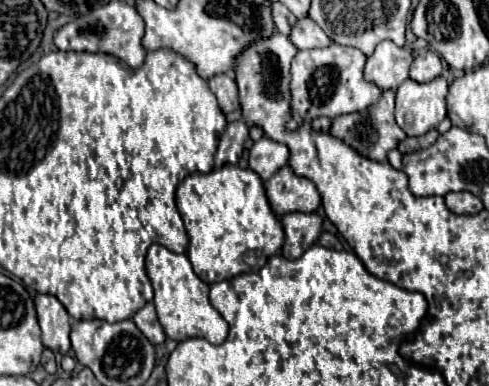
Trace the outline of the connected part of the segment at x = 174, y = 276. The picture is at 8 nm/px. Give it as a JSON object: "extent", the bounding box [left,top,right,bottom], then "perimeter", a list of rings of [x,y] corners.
{"extent":[145,244,229,344],"perimeter":[[[151,244],[145,258],[147,274],[153,282],[155,290],[155,308],[159,322],[171,340],[187,340],[187,338],[205,338],[211,344],[223,344],[229,334],[229,324],[209,302],[209,284],[205,284],[191,268],[191,262],[185,254],[175,254],[161,244]]]}

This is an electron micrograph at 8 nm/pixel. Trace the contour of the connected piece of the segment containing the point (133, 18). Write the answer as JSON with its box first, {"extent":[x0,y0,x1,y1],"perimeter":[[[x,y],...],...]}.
{"extent":[55,2,145,68],"perimeter":[[[109,2],[99,8],[99,16],[79,16],[73,22],[65,24],[55,34],[55,46],[59,50],[75,50],[75,52],[105,52],[113,54],[119,60],[127,62],[131,68],[141,68],[145,60],[145,48],[141,44],[141,38],[145,34],[145,22],[139,16],[135,6],[129,6],[125,2]]]}

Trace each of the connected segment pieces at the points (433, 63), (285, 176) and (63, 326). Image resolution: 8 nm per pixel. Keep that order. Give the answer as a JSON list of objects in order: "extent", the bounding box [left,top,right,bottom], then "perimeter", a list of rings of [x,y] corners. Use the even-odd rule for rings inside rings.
[{"extent":[409,50,443,82],"perimeter":[[[425,50],[425,52],[419,52],[417,58],[413,60],[409,76],[415,82],[429,82],[429,80],[437,78],[441,74],[441,70],[443,70],[441,68],[441,58],[435,52]]]},{"extent":[265,166,321,216],"perimeter":[[[285,166],[271,176],[265,182],[265,190],[277,216],[289,212],[315,212],[321,204],[321,194],[315,184],[305,176],[297,176],[291,166]]]},{"extent":[35,294,71,356],"perimeter":[[[37,294],[35,298],[37,318],[43,332],[43,344],[55,354],[65,356],[71,350],[69,342],[69,314],[65,306],[47,294]]]}]

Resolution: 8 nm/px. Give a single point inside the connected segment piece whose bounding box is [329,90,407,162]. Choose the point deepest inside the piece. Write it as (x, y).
(372, 132)

